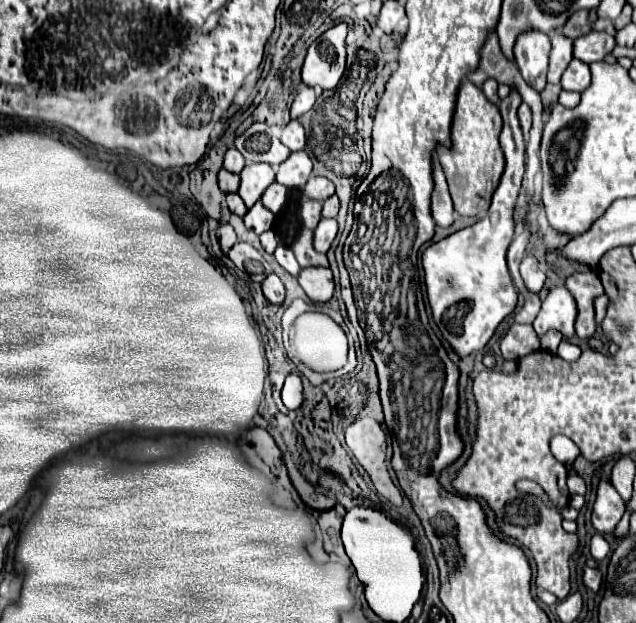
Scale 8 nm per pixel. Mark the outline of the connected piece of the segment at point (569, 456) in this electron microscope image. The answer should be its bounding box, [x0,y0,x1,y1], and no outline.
[551,436,579,464]

